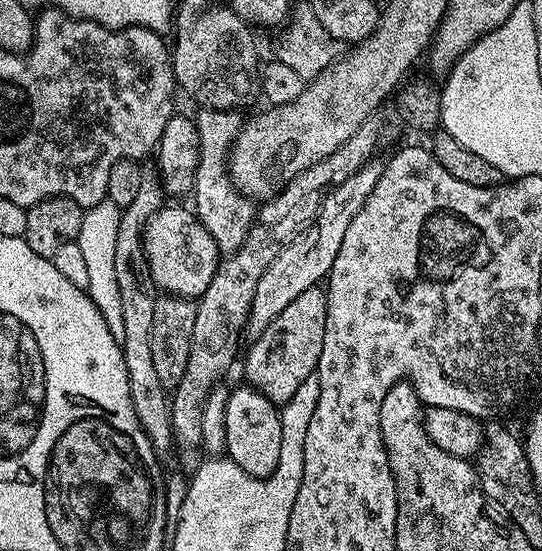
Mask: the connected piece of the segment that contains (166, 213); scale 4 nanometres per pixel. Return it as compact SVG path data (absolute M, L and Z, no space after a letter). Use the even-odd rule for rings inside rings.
M191 206L161 207L144 231L144 252L148 258L152 282L159 290L193 301L206 293L222 262L222 252L216 244L216 238L208 232L206 225L202 225Z

